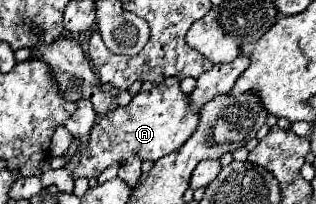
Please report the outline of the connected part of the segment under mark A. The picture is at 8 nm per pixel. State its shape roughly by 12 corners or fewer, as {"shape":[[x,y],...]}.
{"shape":[[177,78],[97,120],[73,178],[181,148],[199,112]]}

